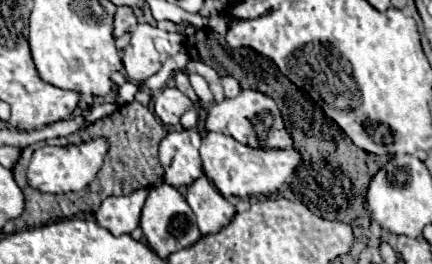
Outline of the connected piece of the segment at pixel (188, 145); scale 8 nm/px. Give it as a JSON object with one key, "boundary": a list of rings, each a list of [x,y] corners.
{"boundary":[[[170,130],[160,142],[164,180],[170,186],[190,186],[204,174],[198,148],[200,134],[196,130]]]}

